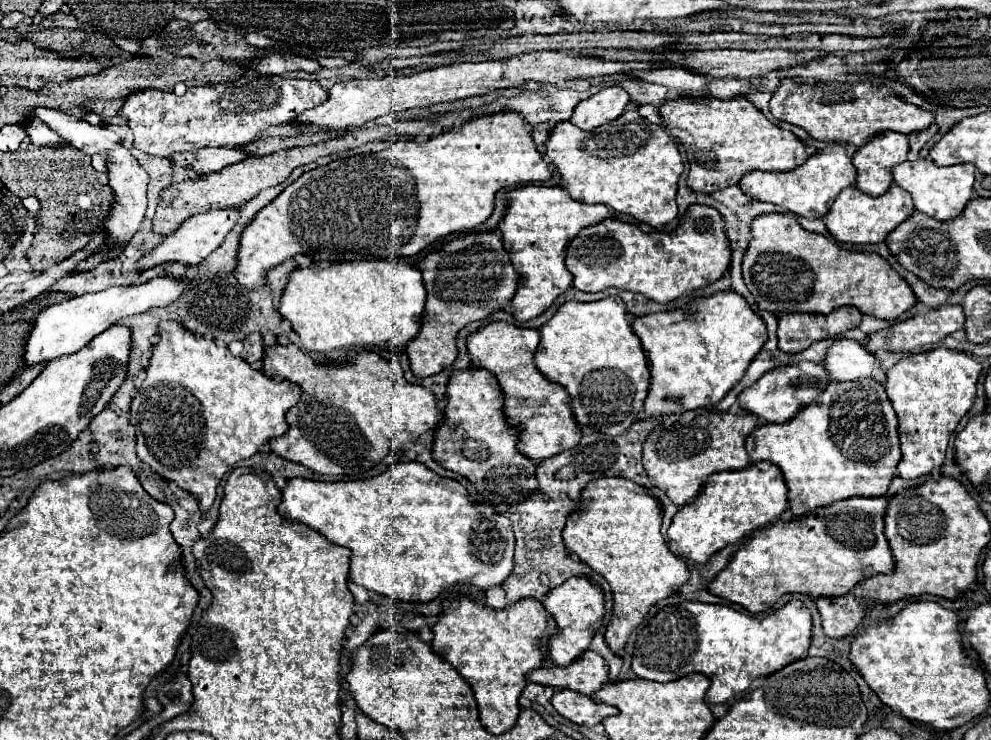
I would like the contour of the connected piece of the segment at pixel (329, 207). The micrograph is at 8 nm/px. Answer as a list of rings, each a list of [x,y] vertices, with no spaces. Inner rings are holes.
[[[505,110],[499,114],[489,114],[489,116],[481,116],[477,120],[465,122],[459,130],[449,130],[443,132],[435,138],[431,138],[425,144],[419,144],[415,140],[397,140],[393,142],[387,150],[383,152],[375,152],[375,154],[363,154],[363,156],[351,156],[351,158],[343,158],[343,160],[335,160],[327,166],[315,168],[311,172],[305,172],[303,176],[299,176],[293,184],[289,184],[269,206],[265,206],[255,220],[245,228],[245,232],[241,234],[241,250],[239,250],[239,264],[237,264],[237,280],[239,284],[243,284],[245,288],[263,288],[265,286],[265,272],[269,272],[269,268],[275,268],[277,264],[297,256],[297,254],[307,254],[311,256],[315,262],[323,260],[325,264],[337,264],[337,262],[353,262],[353,260],[373,260],[373,258],[391,258],[391,256],[415,256],[421,250],[425,250],[427,246],[431,246],[437,240],[443,240],[445,236],[453,234],[453,232],[465,232],[465,230],[473,230],[477,226],[481,226],[493,212],[495,208],[495,194],[505,188],[505,186],[515,186],[515,184],[531,184],[531,182],[547,182],[551,180],[551,168],[549,162],[543,158],[543,154],[535,148],[535,142],[531,138],[531,130],[527,126],[527,122],[513,110]]]

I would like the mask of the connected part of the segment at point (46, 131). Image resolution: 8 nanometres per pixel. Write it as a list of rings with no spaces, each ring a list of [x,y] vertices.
[[[33,118],[29,124],[27,124],[27,134],[31,136],[31,138],[35,138],[35,144],[53,144],[53,146],[63,146],[63,144],[67,144],[65,140],[61,140],[57,134],[53,134],[53,130],[45,124],[45,122],[41,122],[41,120],[37,120],[37,118]]]

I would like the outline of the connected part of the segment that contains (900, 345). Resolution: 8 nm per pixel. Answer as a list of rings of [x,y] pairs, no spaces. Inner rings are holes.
[[[941,306],[941,308],[935,308],[935,310],[927,312],[927,314],[919,314],[919,316],[913,316],[909,320],[897,322],[889,330],[871,334],[869,340],[865,342],[865,348],[869,352],[875,352],[875,350],[893,350],[893,352],[929,350],[931,346],[937,346],[945,336],[949,336],[949,334],[953,334],[957,330],[963,330],[963,324],[965,324],[963,306],[947,306],[947,308]],[[873,340],[875,340],[875,344],[873,344]]]

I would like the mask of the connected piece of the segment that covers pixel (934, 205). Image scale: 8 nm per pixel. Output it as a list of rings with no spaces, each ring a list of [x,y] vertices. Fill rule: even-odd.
[[[907,160],[899,166],[893,168],[893,180],[897,186],[901,186],[903,190],[907,190],[913,198],[915,210],[935,218],[935,220],[953,220],[957,218],[965,204],[971,200],[973,194],[973,172],[975,166],[973,164],[955,164],[955,166],[937,166],[933,164],[933,160]]]

